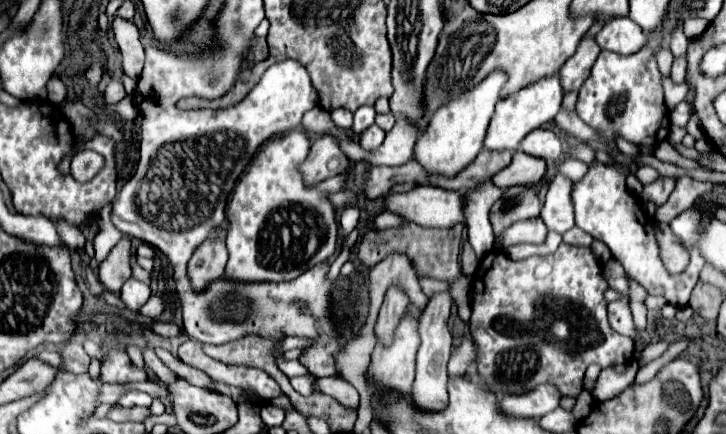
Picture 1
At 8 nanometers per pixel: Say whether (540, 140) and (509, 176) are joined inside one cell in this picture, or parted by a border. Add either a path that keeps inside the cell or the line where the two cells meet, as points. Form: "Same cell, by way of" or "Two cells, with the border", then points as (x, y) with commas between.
Two cells, with the border (519, 149), (522, 149), (526, 154), (530, 154), (530, 156), (543, 158), (544, 160), (547, 160), (549, 163)

